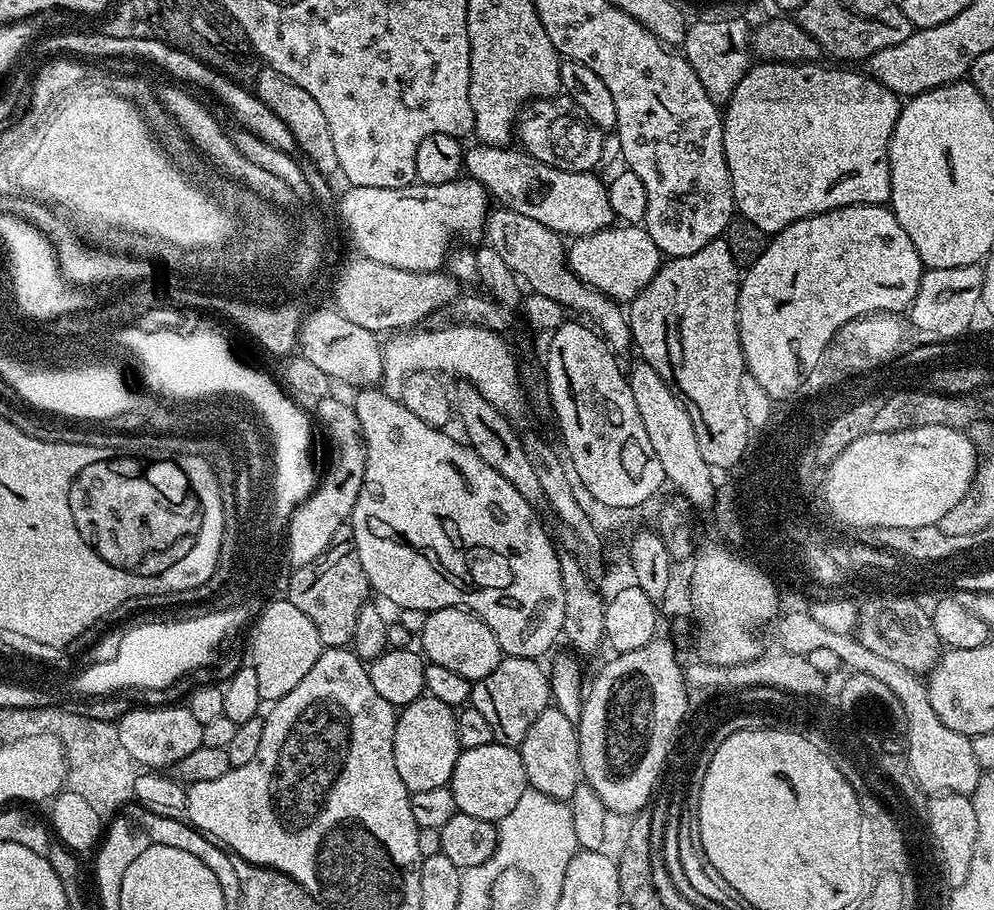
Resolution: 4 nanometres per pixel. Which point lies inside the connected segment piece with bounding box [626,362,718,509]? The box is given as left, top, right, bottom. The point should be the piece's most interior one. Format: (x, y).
(668, 425)

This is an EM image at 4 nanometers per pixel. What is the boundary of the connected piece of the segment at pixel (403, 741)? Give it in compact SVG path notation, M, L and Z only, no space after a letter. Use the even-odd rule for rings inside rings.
M425 694L399 709L394 730L394 766L398 766L398 778L402 778L409 793L445 787L452 779L461 751L456 712L446 702Z

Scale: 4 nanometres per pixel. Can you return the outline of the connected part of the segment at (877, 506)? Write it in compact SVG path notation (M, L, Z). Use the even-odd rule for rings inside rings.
M922 425L920 428L902 429L900 432L882 433L877 437L862 438L862 442L853 449L848 448L844 457L838 461L835 468L830 469L828 475L829 494L834 501L836 513L839 516L852 519L852 524L859 524L861 529L868 527L892 527L892 528L928 528L936 526L943 521L947 512L956 506L959 500L968 492L975 478L978 455L972 440L964 432L951 428L948 425Z

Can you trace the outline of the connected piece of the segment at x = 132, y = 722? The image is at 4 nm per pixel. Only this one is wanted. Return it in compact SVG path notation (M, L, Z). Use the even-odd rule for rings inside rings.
M133 706L114 728L114 736L120 739L124 752L132 760L144 764L148 770L164 770L174 766L193 750L194 741L200 735L200 723L186 706Z

